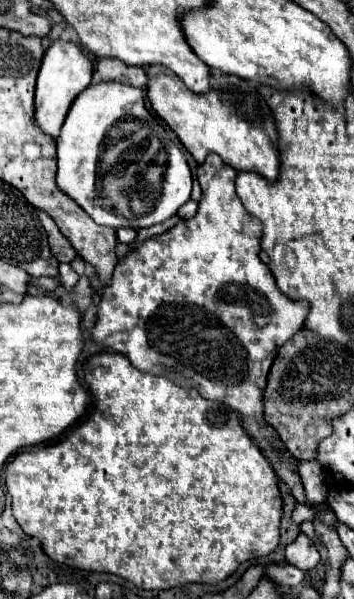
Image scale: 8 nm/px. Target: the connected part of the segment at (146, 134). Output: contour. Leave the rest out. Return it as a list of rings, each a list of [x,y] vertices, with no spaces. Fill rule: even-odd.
[[[101,81],[77,95],[57,139],[57,161],[59,189],[67,193],[81,209],[85,209],[95,223],[113,229],[141,229],[163,223],[173,217],[191,197],[193,177],[185,155],[145,107],[145,91],[127,83]],[[115,141],[129,141],[129,145],[133,141],[139,145],[137,151],[143,151],[143,155],[139,157],[135,151],[135,159],[123,165],[113,165],[113,169],[119,173],[111,175],[113,171],[103,173],[103,153],[109,145],[115,145]],[[129,169],[143,173],[143,191],[127,189],[125,173]]]

